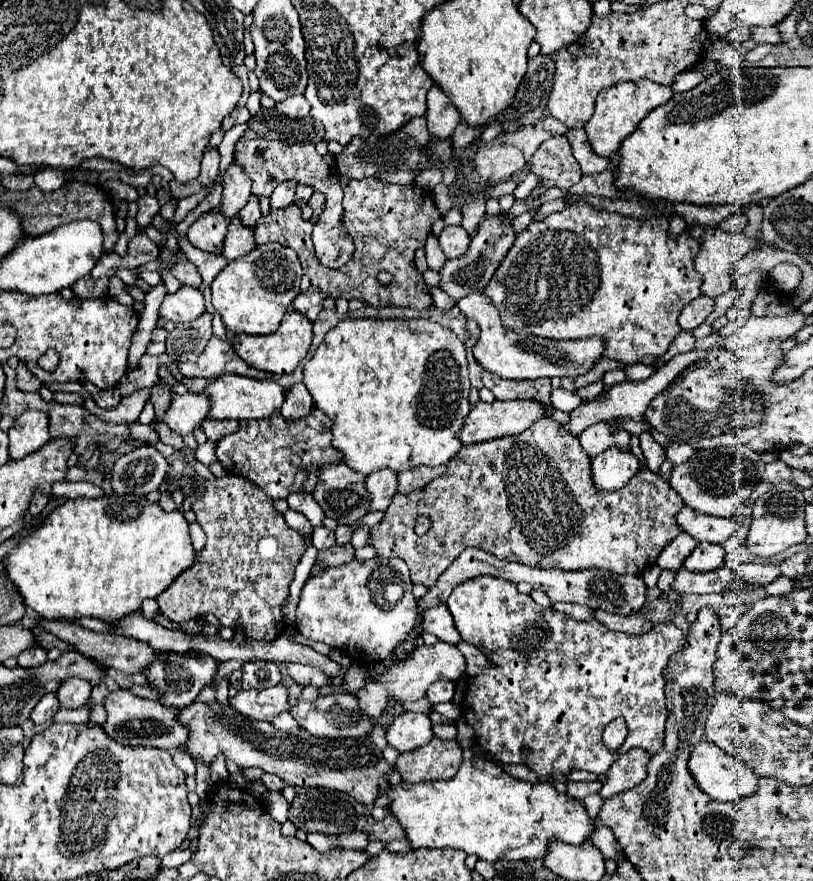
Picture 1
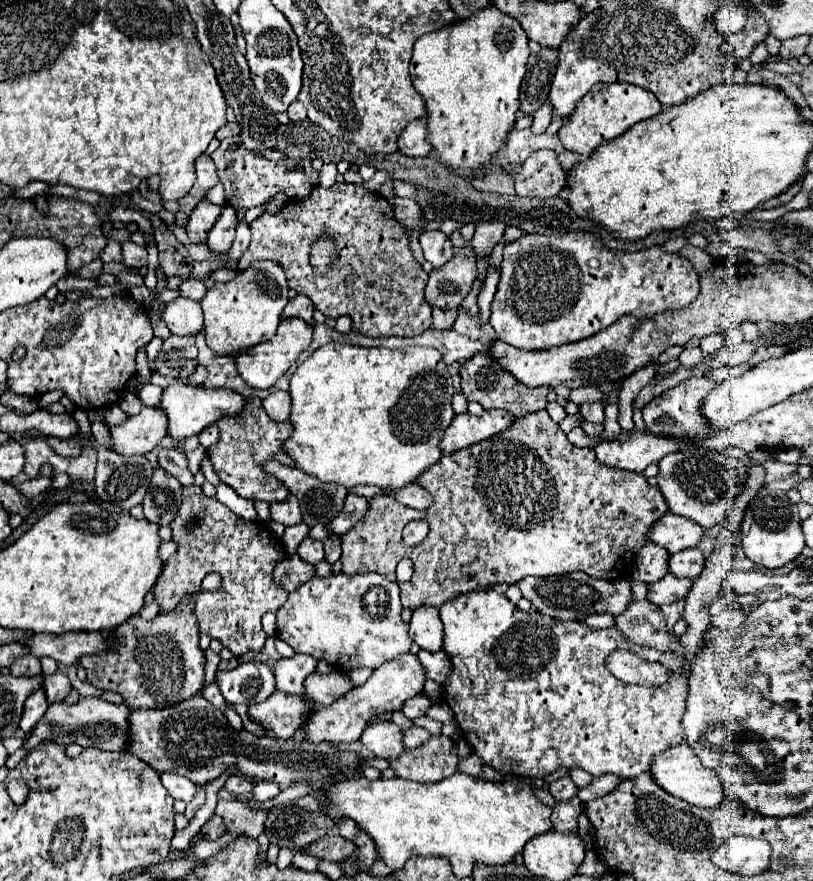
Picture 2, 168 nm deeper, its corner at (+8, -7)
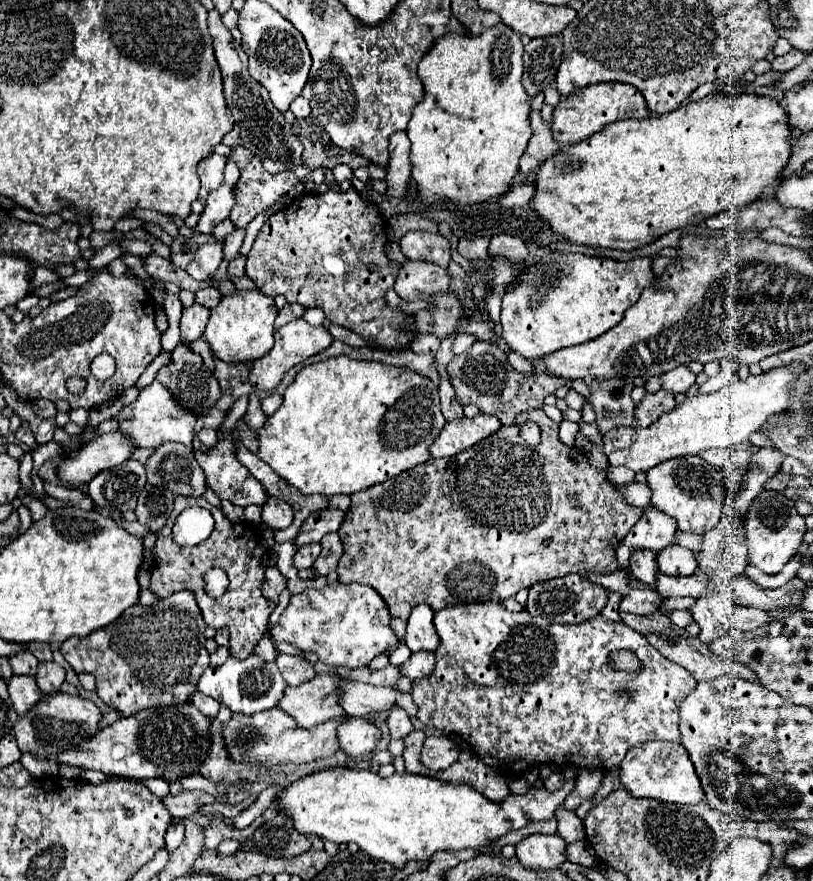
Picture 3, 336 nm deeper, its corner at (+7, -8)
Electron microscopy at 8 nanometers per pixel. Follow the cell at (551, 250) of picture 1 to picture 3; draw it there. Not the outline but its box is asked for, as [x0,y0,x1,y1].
[502,251,658,361]

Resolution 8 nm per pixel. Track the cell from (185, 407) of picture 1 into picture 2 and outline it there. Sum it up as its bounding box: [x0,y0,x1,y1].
[109,408,165,456]

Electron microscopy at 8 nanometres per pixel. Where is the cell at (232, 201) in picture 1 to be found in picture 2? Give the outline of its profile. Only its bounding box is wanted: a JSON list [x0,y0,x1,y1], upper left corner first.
[207,206,237,254]

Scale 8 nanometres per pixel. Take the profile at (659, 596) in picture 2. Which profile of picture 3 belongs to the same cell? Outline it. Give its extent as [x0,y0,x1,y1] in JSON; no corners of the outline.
[620,587,662,615]

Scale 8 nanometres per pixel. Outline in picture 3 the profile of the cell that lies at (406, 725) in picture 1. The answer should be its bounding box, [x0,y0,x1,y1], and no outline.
[338,717,382,757]

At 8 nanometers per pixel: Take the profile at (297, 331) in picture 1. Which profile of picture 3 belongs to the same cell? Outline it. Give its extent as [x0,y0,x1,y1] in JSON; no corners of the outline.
[250,319,332,391]

